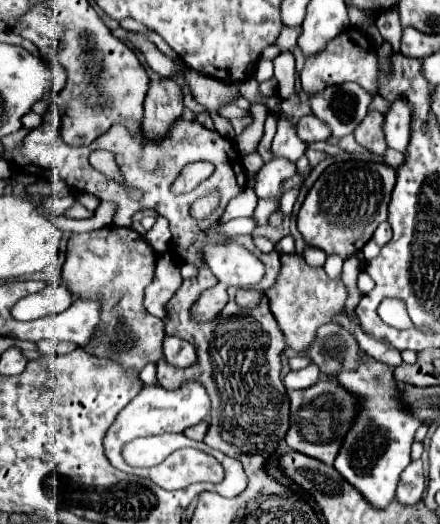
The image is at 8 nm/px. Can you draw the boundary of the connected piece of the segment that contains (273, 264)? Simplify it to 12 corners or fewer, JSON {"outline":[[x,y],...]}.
{"outline":[[249,247],[265,265],[265,277],[257,289],[265,291],[275,283],[279,273],[279,257],[263,255]]}

